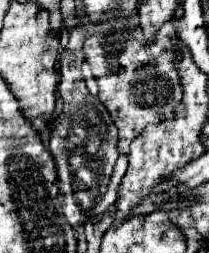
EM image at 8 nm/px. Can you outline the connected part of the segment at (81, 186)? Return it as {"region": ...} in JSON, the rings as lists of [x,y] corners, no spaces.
{"region":[[[80,23],[74,31],[70,31],[70,43],[62,53],[60,95],[64,99],[64,111],[58,117],[56,127],[52,129],[50,135],[50,151],[56,159],[56,171],[60,179],[58,183],[60,183],[60,191],[64,193],[64,215],[72,227],[84,221],[88,213],[94,209],[94,205],[102,199],[114,163],[118,159],[118,151],[116,151],[118,131],[114,127],[114,121],[110,119],[106,107],[88,93],[84,79],[78,77],[80,65],[84,61],[82,43],[88,37],[86,29],[88,27]]]}

